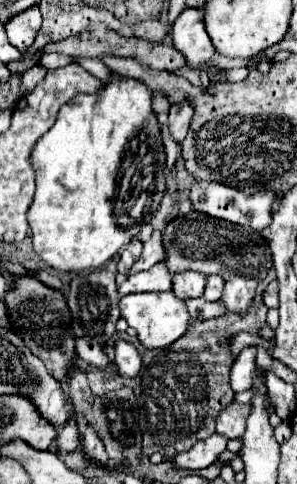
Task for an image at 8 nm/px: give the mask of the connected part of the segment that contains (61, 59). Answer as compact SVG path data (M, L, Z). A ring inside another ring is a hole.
M47 53L39 61L39 65L48 69L56 69L76 63L73 57L60 53Z

